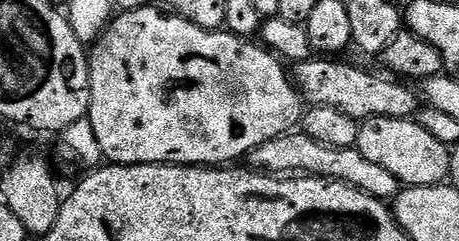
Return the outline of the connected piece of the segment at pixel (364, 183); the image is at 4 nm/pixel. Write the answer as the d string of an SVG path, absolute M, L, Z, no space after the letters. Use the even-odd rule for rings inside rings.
M286 134L271 142L263 142L263 146L249 153L247 164L250 169L266 174L304 174L338 180L350 184L352 188L361 188L363 194L371 194L371 198L386 202L392 201L403 187L401 180L395 178L395 174L383 170L383 166L378 166L376 162L363 158L363 154L355 146L332 148L315 142L315 138L304 134Z

